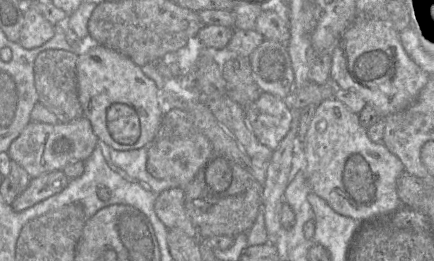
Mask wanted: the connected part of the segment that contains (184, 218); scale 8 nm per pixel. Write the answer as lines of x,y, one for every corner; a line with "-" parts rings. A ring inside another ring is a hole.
171,188
159,193
154,210
168,229
179,228
187,235
198,238
197,231
185,212
183,188

